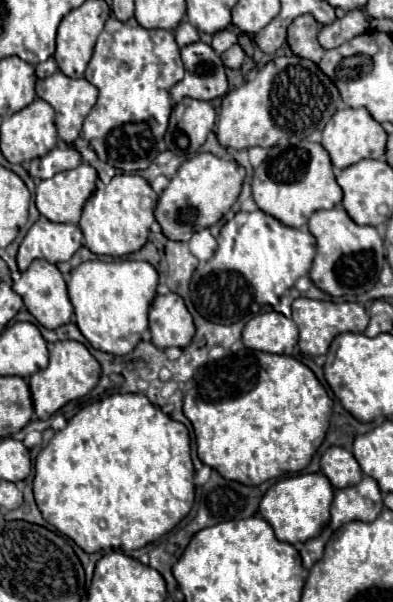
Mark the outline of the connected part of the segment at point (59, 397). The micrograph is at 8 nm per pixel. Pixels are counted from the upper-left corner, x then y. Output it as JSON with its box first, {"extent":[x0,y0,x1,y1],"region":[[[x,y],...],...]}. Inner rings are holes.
{"extent":[29,340,101,420],"region":[[[63,340],[55,342],[49,348],[49,366],[45,370],[35,372],[29,378],[29,388],[31,388],[31,398],[33,398],[33,408],[39,420],[49,420],[51,414],[55,414],[61,406],[65,406],[71,400],[77,400],[85,396],[89,390],[95,388],[97,380],[101,374],[99,362],[91,356],[91,352],[77,340]]]}

